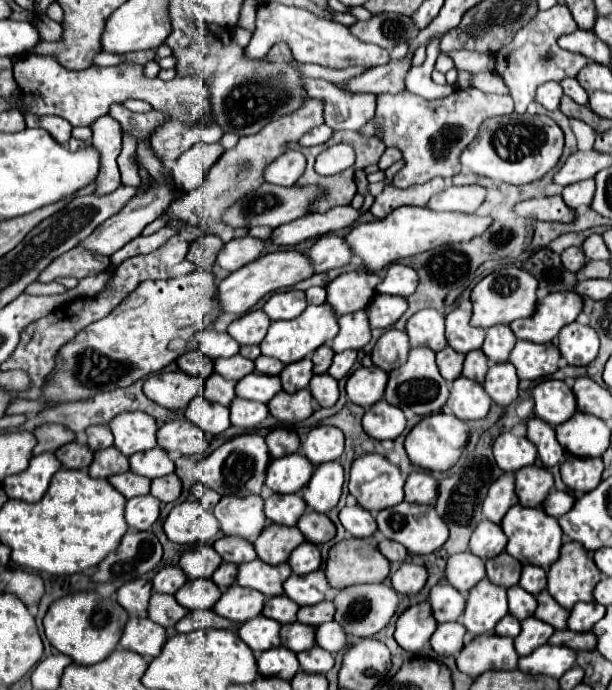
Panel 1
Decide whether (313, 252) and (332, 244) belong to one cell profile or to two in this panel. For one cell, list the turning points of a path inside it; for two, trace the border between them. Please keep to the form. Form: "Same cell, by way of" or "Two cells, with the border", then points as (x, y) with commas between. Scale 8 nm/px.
Same cell, by way of (322, 249)

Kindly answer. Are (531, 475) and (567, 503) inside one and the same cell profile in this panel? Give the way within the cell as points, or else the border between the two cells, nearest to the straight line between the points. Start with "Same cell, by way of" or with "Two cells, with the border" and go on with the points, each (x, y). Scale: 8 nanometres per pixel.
Two cells, with the border (542, 507), (543, 502), (549, 495), (549, 492), (552, 489), (554, 489)

